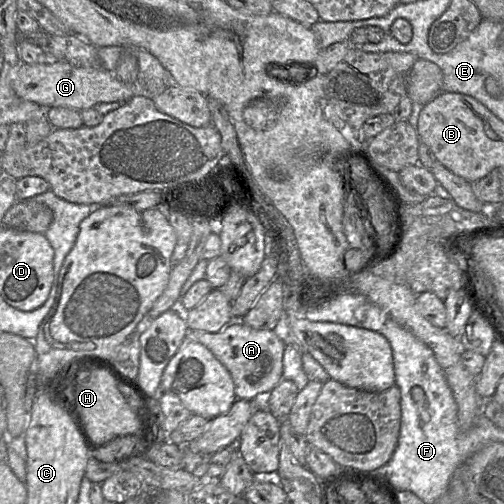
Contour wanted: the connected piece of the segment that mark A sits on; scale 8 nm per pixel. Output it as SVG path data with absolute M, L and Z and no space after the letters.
M233 320L219 332L205 332L188 328L186 338L206 346L230 372L238 399L263 401L282 380L285 342L283 333L253 329L241 320Z

